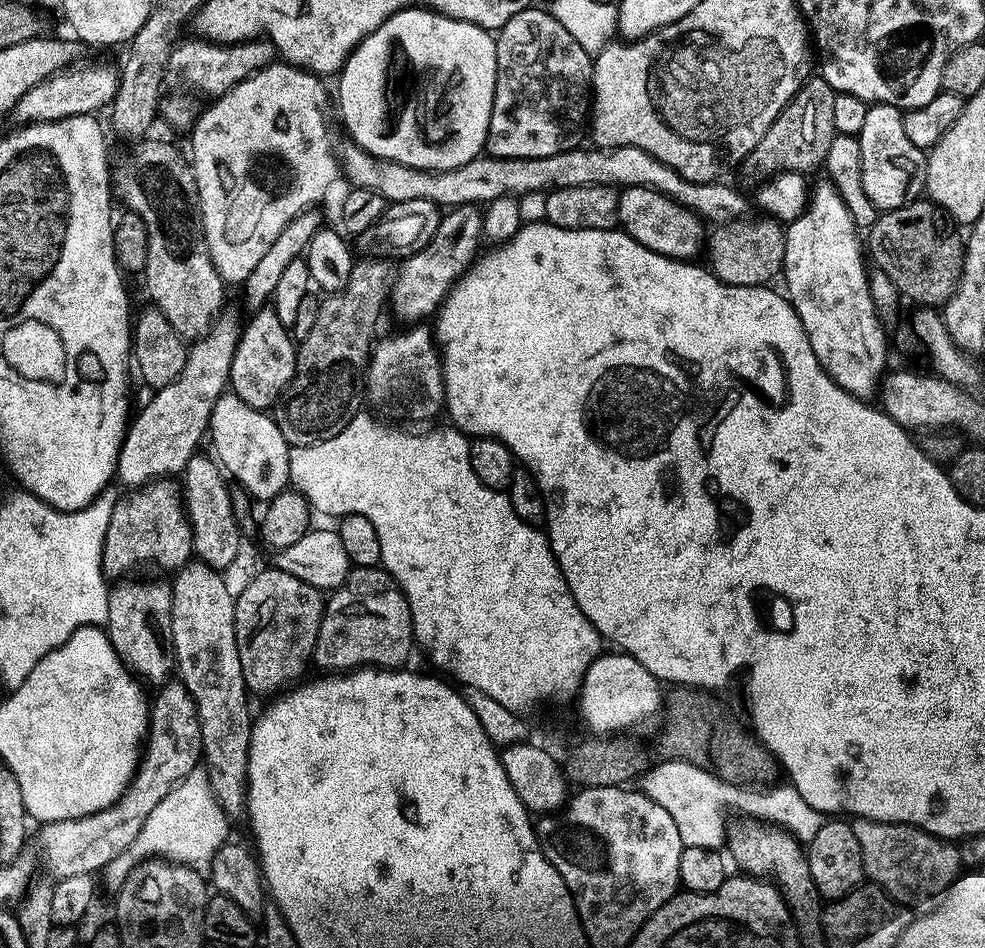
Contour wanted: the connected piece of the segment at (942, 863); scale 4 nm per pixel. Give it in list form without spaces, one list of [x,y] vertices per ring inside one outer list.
[[[856,818],[851,826],[854,838],[858,838],[858,850],[862,850],[865,877],[908,908],[931,909],[961,875],[960,849],[955,843],[937,840],[908,824],[883,824]]]

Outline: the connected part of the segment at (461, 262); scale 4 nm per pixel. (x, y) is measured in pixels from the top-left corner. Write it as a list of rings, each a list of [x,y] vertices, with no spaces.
[[[463,204],[462,207],[451,209],[447,214],[441,215],[438,234],[434,234],[434,238],[430,238],[430,242],[426,246],[422,246],[422,250],[418,250],[418,254],[408,257],[397,267],[396,280],[392,284],[390,312],[392,308],[393,314],[398,319],[408,320],[404,322],[427,321],[424,319],[428,315],[429,319],[448,299],[448,292],[452,289],[452,285],[459,281],[460,277],[468,271],[477,259],[476,247],[479,246],[480,242],[482,243],[483,220],[481,209],[475,204]]]

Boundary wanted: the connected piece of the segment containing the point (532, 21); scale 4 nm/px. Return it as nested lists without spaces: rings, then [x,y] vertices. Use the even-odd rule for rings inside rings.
[[[533,6],[514,14],[510,22],[506,22],[504,27],[499,29],[495,37],[496,42],[496,89],[494,90],[494,106],[490,114],[490,126],[488,127],[488,137],[484,143],[487,155],[495,156],[498,160],[506,158],[544,158],[552,157],[554,154],[566,152],[581,145],[583,134],[585,137],[590,114],[590,99],[592,89],[592,61],[591,53],[584,51],[582,46],[571,37],[570,32],[551,14],[549,9],[540,9]]]

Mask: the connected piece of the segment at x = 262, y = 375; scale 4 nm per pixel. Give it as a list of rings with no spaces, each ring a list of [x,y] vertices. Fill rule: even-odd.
[[[270,306],[255,309],[239,333],[234,362],[230,366],[230,388],[242,402],[261,410],[268,410],[284,395],[296,369],[297,345],[288,337],[289,329],[278,322],[278,314]]]

